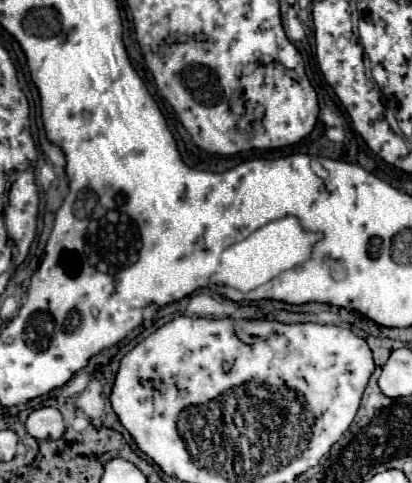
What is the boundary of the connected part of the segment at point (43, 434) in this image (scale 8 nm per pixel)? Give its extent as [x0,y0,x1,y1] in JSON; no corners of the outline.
[26,408,66,440]

